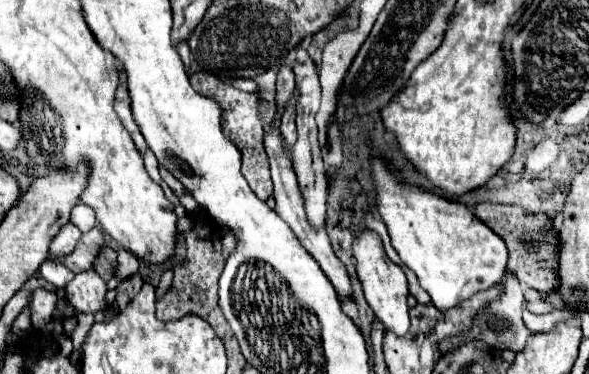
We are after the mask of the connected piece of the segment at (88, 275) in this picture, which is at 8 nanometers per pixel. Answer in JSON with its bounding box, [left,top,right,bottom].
[65,270,107,314]

